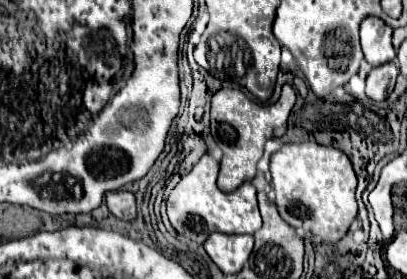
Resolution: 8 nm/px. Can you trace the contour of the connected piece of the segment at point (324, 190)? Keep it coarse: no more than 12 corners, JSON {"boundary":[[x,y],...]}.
{"boundary":[[315,141],[271,155],[279,215],[337,243],[357,217],[343,151]]}

